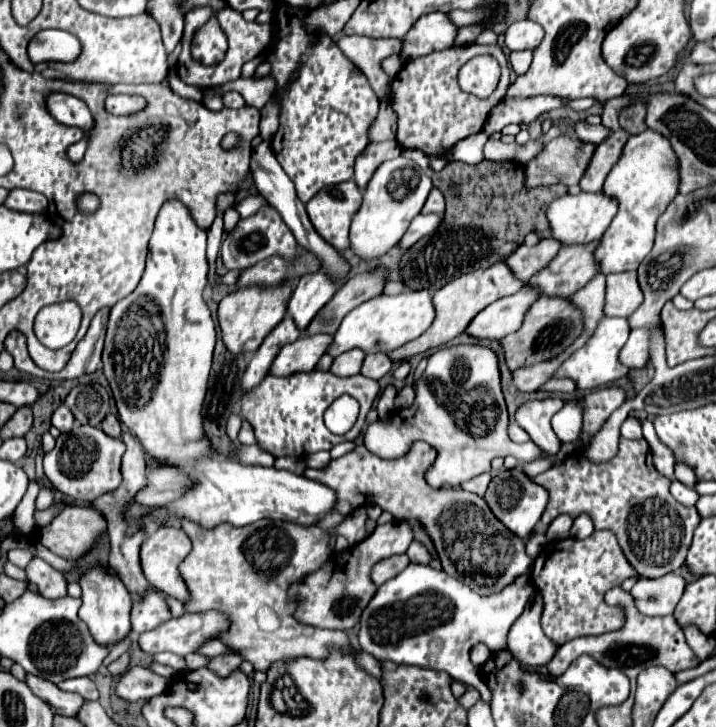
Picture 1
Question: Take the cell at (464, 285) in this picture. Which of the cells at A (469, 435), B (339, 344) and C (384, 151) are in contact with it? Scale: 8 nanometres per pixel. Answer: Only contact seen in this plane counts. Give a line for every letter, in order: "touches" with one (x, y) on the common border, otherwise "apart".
A: touches (439, 347)
B: touches (423, 332)
C: apart

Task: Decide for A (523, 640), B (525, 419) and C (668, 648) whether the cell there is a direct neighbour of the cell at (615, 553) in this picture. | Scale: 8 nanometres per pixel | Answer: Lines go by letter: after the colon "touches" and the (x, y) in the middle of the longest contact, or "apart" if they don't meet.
A: touches (540, 622)
B: apart
C: touches (624, 613)

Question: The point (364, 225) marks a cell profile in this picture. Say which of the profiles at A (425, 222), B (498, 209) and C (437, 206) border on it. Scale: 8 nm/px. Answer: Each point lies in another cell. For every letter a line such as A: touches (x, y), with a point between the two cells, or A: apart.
A: touches (406, 229)
B: touches (430, 179)
C: touches (425, 200)

